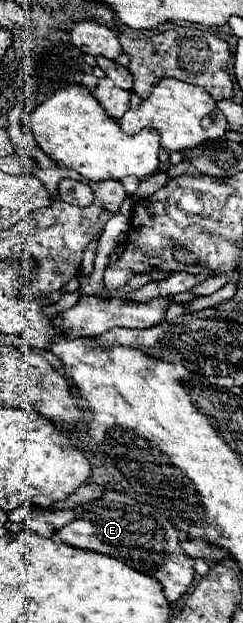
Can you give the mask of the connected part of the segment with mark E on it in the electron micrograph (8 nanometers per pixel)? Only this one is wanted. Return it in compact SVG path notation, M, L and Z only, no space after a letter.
M104 490L104 494L92 500L86 508L86 516L62 526L54 536L76 548L114 556L128 566L154 576L164 586L164 594L170 604L180 600L192 586L194 560L180 548L178 530L156 508L140 504L122 492Z

